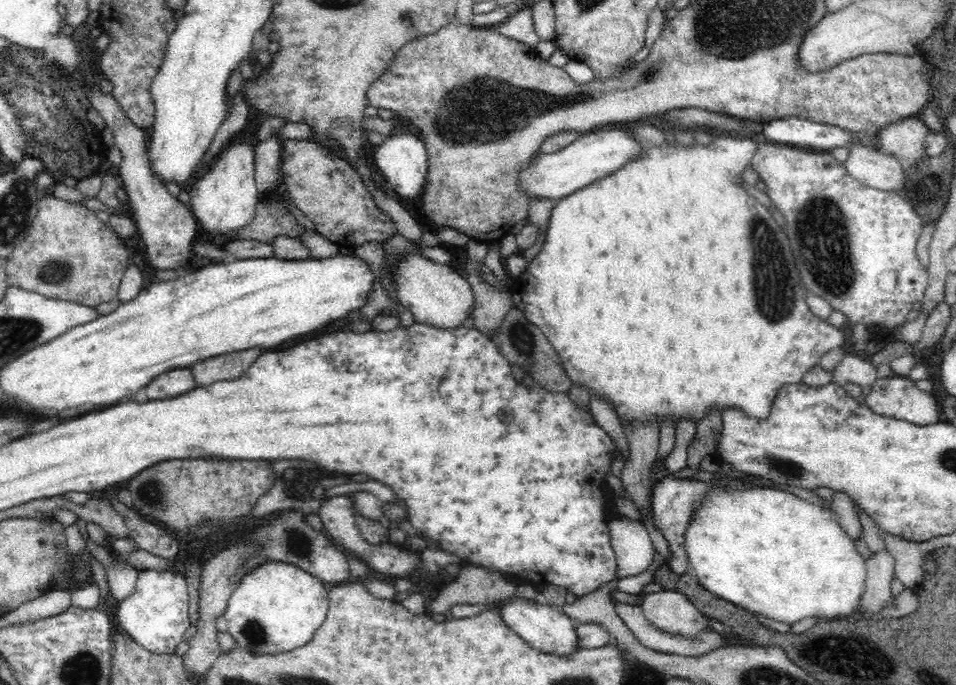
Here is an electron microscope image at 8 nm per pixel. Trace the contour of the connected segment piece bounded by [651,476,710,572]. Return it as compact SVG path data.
M673 476L663 477L655 481L651 488L651 514L653 514L653 526L666 538L669 549L674 550L674 560L670 564L671 570L680 570L684 562L684 572L689 572L689 562L686 556L686 545L684 545L683 535L686 534L687 523L690 522L691 515L698 502L702 502L702 496L706 494L706 488L710 486L710 481L696 481L696 479L682 479Z

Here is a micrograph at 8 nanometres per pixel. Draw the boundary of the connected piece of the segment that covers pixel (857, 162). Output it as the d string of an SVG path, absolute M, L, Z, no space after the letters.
M856 143L849 148L844 165L858 182L876 190L900 192L904 188L905 164L878 148Z

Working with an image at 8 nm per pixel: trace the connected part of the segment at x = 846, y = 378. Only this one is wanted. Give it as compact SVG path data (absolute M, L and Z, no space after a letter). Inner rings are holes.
M854 352L845 354L840 365L833 372L833 381L842 386L846 384L858 384L861 388L872 386L877 379L877 370L872 367L868 357Z

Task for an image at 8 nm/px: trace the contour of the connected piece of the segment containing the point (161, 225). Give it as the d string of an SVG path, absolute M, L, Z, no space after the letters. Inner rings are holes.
M96 84L92 86L94 88L90 88L86 94L92 106L104 118L106 126L114 133L114 141L124 156L118 167L119 177L122 178L123 189L128 194L127 208L132 208L129 215L135 222L136 232L144 241L148 264L156 270L174 270L182 273L190 262L190 248L197 230L197 219L193 217L192 210L188 210L179 200L174 200L168 194L165 182L162 182L156 170L153 170L148 153L149 131L136 126L125 115L112 92L106 96L100 90L96 90Z

